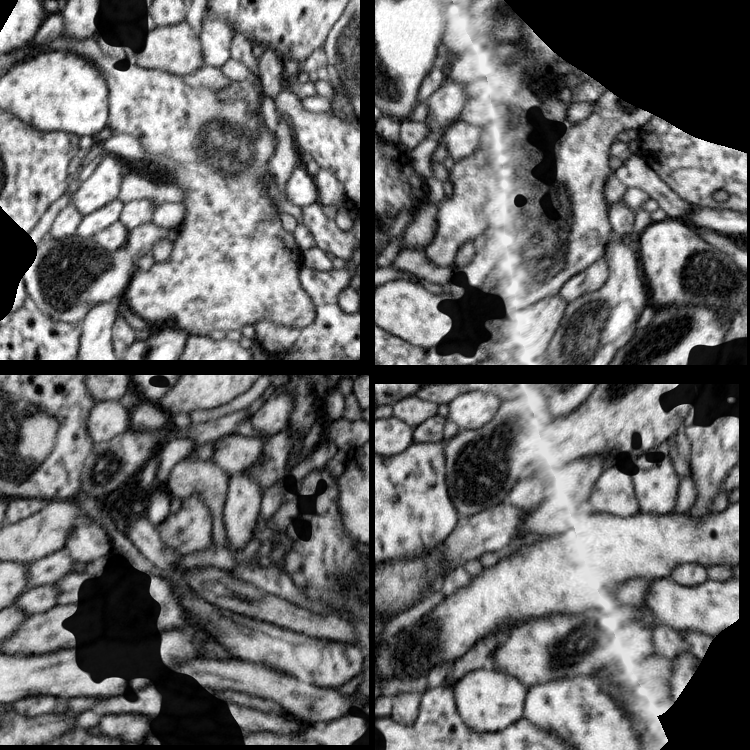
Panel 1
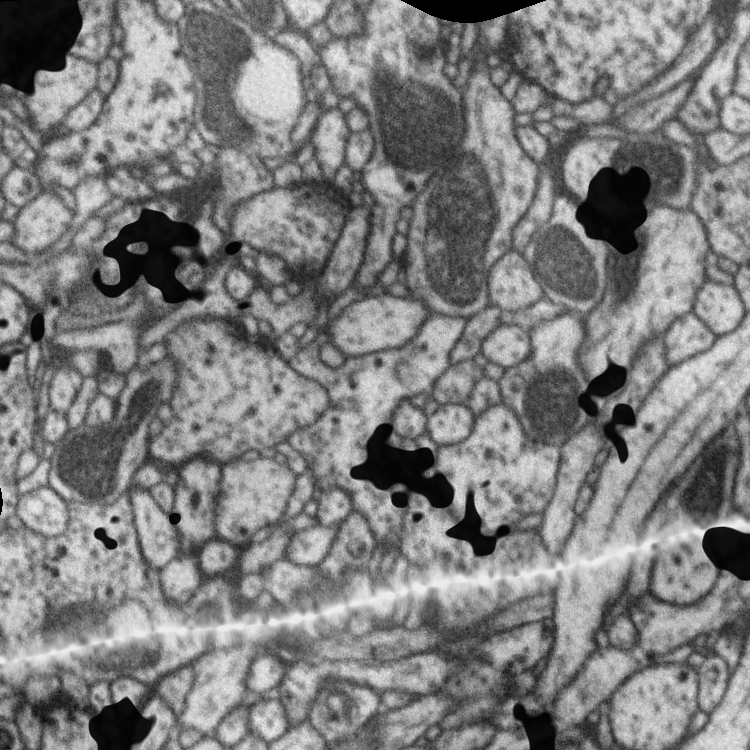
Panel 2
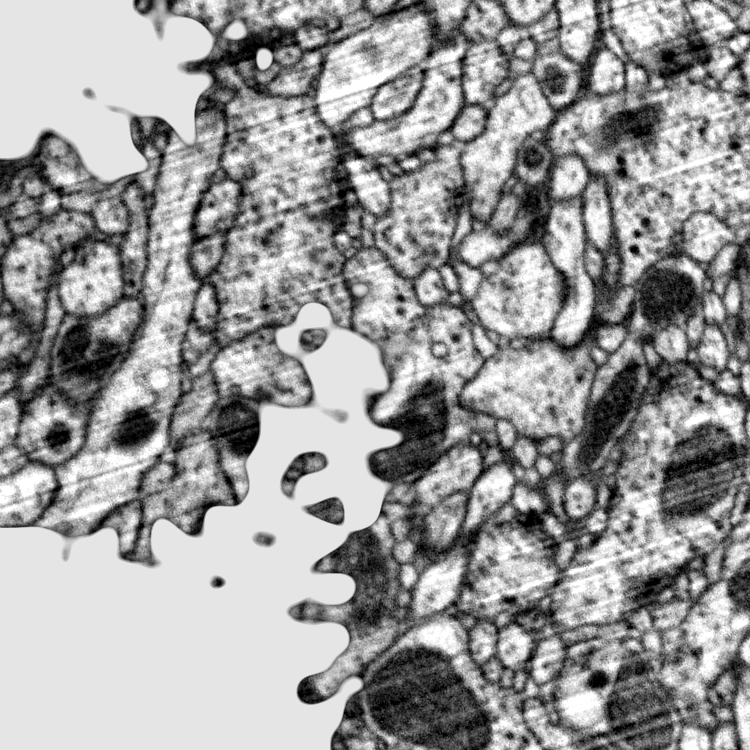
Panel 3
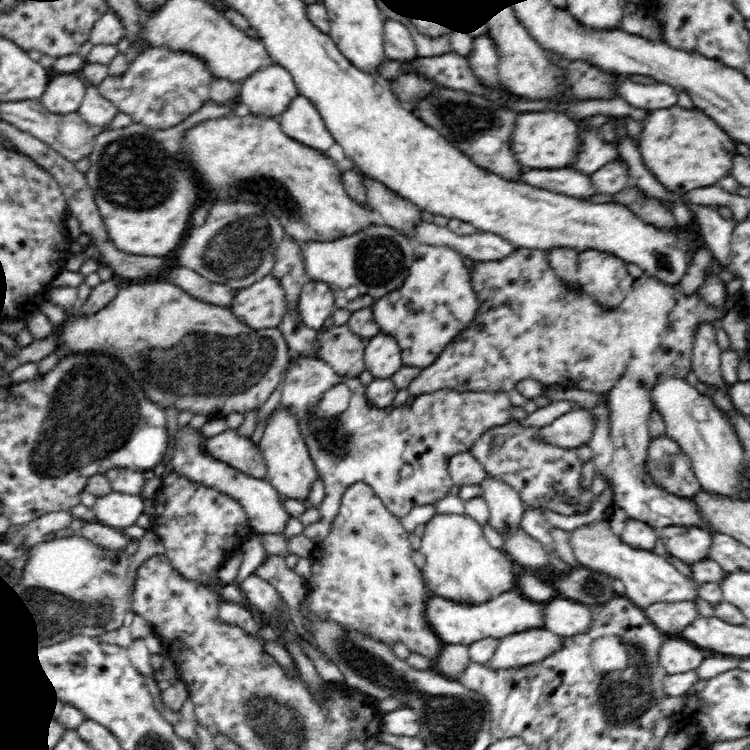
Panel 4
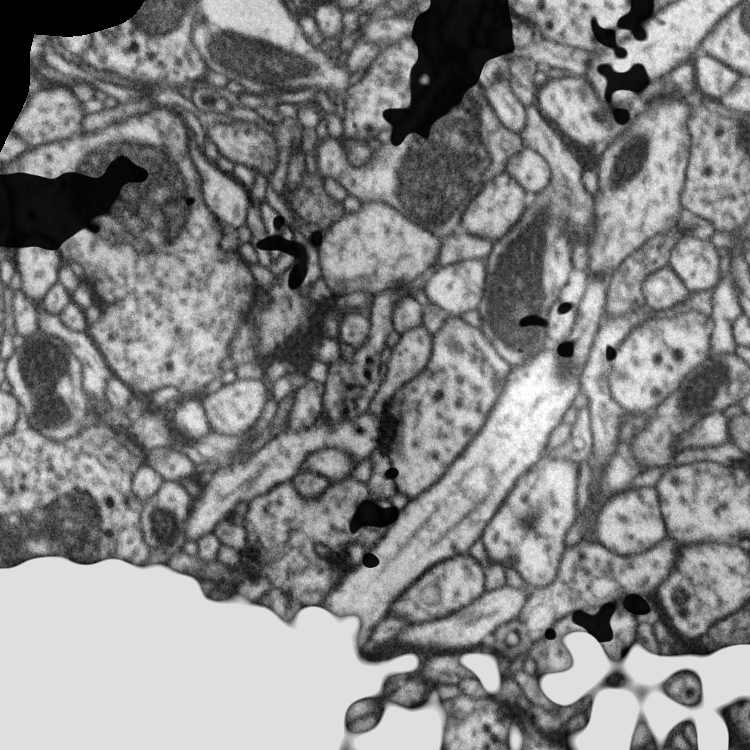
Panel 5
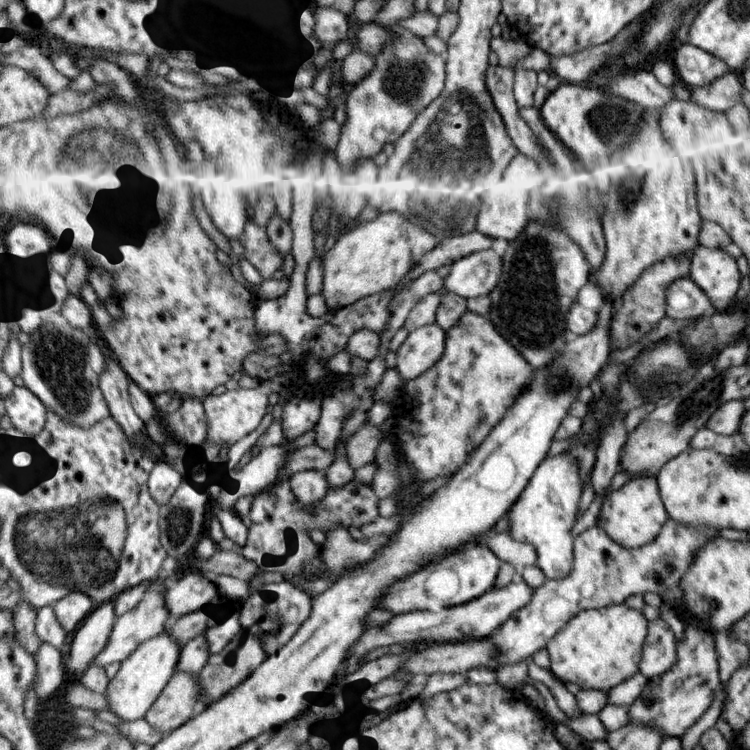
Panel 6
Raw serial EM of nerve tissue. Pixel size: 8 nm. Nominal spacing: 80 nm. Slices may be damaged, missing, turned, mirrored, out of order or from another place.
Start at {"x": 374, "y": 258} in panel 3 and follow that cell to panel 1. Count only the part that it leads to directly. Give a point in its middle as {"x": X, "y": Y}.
{"x": 338, "y": 339}

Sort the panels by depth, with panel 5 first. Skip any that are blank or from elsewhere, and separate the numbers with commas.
5, 6, 1, 2, 4, 3

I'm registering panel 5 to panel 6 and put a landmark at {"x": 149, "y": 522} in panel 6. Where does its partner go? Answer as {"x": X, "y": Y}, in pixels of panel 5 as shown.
{"x": 131, "y": 525}

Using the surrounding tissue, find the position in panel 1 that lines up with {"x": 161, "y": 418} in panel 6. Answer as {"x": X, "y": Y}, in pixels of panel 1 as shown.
{"x": 133, "y": 348}

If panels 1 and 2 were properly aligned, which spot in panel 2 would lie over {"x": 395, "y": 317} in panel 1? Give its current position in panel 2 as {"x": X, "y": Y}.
{"x": 370, "y": 339}

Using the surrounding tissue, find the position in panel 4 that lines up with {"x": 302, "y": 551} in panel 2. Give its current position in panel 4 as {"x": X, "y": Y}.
{"x": 506, "y": 500}

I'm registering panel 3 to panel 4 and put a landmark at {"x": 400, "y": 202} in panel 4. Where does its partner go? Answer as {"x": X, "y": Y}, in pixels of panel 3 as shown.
{"x": 176, "y": 423}

